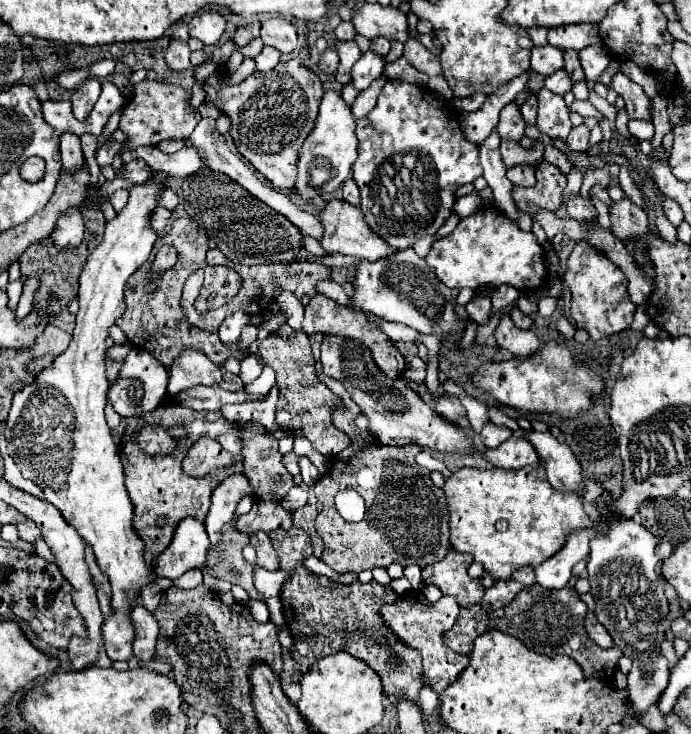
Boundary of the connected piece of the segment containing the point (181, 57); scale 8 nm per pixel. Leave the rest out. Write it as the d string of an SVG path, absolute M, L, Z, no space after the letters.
M171 40L165 50L165 60L171 70L181 72L189 66L189 54L191 54L191 50L185 40Z

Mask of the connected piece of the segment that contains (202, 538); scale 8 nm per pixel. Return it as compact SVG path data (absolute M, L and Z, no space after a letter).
M185 518L175 528L175 536L169 548L157 558L157 576L179 578L187 570L201 568L207 548L209 536L205 532L205 522L199 522L197 518Z

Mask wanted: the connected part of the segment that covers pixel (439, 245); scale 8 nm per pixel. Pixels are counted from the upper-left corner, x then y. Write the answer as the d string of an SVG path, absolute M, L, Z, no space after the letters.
M481 208L479 212L465 216L459 220L457 228L447 234L445 238L439 238L431 252L425 256L429 268L437 274L437 278L449 286L449 288L471 288L477 290L481 284L493 284L495 288L501 284L511 284L517 290L539 290L547 284L549 274L545 272L545 258L543 248L537 242L537 236L533 232L523 232L513 220L505 218L497 208Z

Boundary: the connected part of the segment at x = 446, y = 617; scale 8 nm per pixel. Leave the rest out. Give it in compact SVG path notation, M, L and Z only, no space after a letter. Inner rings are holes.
M411 590L407 594L401 594L397 602L383 606L383 620L385 624L409 646L417 648L423 656L423 674L425 682L431 684L437 692L443 692L467 666L467 656L457 654L443 642L443 634L449 630L449 626L455 624L459 614L459 604L453 596L443 596L439 602L431 604L419 590Z

